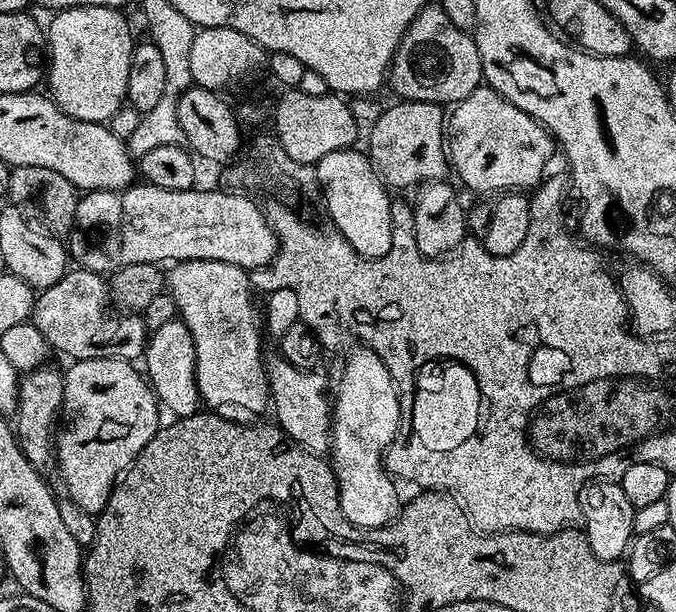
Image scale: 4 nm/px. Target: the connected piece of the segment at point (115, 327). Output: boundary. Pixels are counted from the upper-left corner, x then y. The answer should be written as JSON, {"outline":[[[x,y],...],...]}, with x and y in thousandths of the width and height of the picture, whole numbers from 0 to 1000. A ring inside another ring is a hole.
{"outline":[[[120,435],[108,436],[90,458],[80,461],[80,467],[64,472],[53,484],[44,526],[81,574],[84,569],[96,575],[107,588],[175,585],[200,590],[212,580],[219,538],[200,511],[175,510],[166,516],[154,510],[154,495],[163,490],[161,474],[161,462],[149,446]]]}

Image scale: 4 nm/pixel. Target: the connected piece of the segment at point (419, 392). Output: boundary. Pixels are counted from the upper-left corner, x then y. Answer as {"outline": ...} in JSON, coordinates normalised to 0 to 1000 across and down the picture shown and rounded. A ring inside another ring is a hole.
{"outline":[[[654,575],[629,582],[615,606],[614,634],[614,719],[639,725],[639,732],[667,732],[713,717],[720,704],[722,680],[728,680],[728,654],[710,629],[709,609],[695,601],[692,590],[682,592],[679,582],[666,583]]]}

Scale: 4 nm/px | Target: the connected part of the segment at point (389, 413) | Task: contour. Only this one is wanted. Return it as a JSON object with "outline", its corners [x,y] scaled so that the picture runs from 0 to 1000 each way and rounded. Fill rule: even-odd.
{"outline":[[[531,567],[510,585],[503,629],[494,634],[488,757],[497,773],[497,796],[503,799],[503,832],[513,850],[531,863],[570,863],[590,843],[595,828],[595,815],[586,806],[587,786],[570,766],[570,740],[580,732],[592,699],[592,647],[586,642],[589,629],[565,585],[559,585],[552,569]]]}

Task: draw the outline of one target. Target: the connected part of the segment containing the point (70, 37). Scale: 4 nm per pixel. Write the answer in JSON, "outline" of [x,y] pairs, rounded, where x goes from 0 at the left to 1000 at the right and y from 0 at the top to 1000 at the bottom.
{"outline":[[[151,10],[92,13],[68,39],[70,155],[98,186],[121,199],[152,203],[185,175],[198,64],[180,21]]]}

